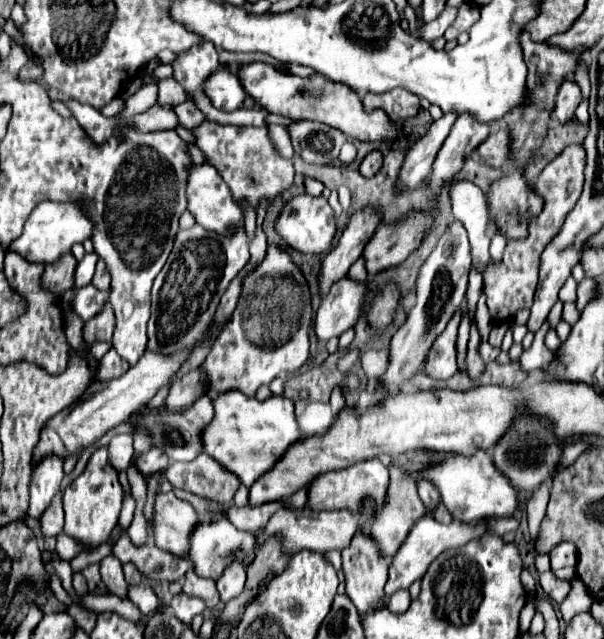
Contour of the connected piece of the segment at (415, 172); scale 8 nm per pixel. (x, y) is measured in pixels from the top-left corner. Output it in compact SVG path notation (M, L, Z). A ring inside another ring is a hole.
M448 112L440 120L434 120L432 126L428 128L426 136L422 140L418 140L406 152L406 160L404 160L404 166L400 172L400 186L402 188L416 188L416 186L420 186L420 182L426 176L430 176L434 156L438 154L438 148L442 146L442 142L450 134L450 128L456 118L458 116L454 116L454 112Z

